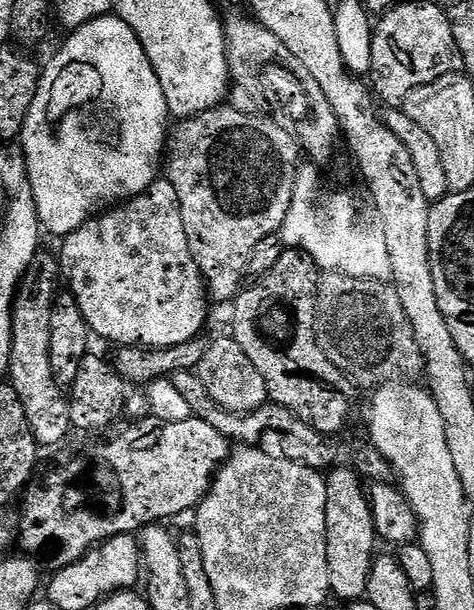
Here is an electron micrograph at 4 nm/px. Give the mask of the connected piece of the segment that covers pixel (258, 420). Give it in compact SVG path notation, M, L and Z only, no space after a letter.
M179 370L170 376L172 385L187 400L195 418L205 421L229 442L250 447L266 446L273 449L283 459L292 460L298 464L304 464L315 471L325 472L339 466L349 465L353 467L361 478L372 483L392 483L394 472L392 466L382 458L378 449L369 440L358 441L355 445L342 443L335 436L318 433L310 424L302 421L292 410L284 406L267 403L249 414L238 415L233 411L222 409L220 405L208 393L203 384L199 372Z

